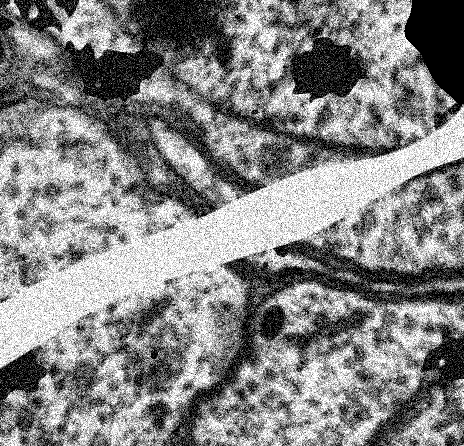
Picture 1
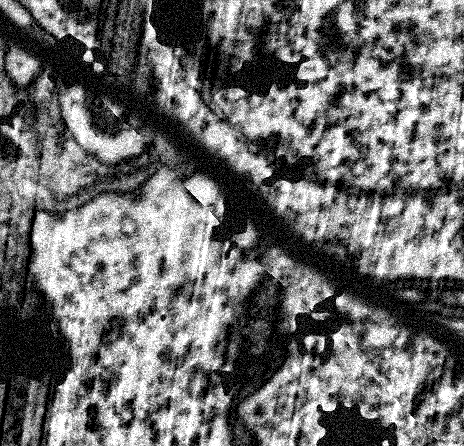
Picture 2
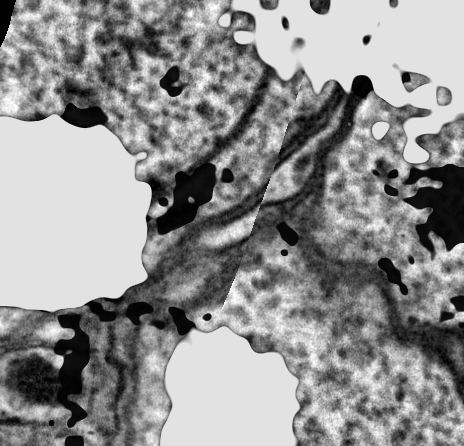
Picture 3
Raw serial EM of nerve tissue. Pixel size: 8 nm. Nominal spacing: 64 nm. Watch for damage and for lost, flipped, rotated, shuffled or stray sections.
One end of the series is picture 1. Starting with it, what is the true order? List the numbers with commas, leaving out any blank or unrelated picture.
1, 3, 2

